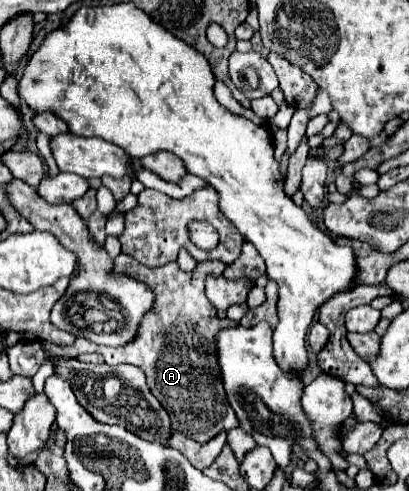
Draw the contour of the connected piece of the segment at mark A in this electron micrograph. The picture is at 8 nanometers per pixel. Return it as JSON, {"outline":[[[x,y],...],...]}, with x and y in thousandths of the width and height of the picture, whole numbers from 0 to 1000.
{"outline":[[[291,515],[291,523],[281,527],[281,544],[286,544],[286,556],[306,556],[330,564],[335,572],[359,576],[384,601],[374,629],[350,646],[340,662],[340,678],[330,695],[301,707],[252,707],[213,690],[183,690],[183,699],[159,707],[105,695],[100,699],[105,715],[115,715],[130,735],[174,731],[198,719],[247,719],[257,727],[257,739],[335,743],[355,760],[369,800],[389,809],[389,821],[413,841],[418,874],[487,902],[506,902],[540,878],[560,878],[579,870],[579,849],[565,825],[555,825],[555,809],[550,809],[550,792],[535,768],[535,743],[526,727],[526,678],[535,678],[535,670],[550,670],[579,658],[531,650],[531,629],[501,605],[501,564],[506,560],[535,564],[555,540],[535,532],[496,532],[482,540],[472,556],[452,556],[438,548],[433,536],[413,536],[374,548],[374,544],[345,540],[325,523]]]}

